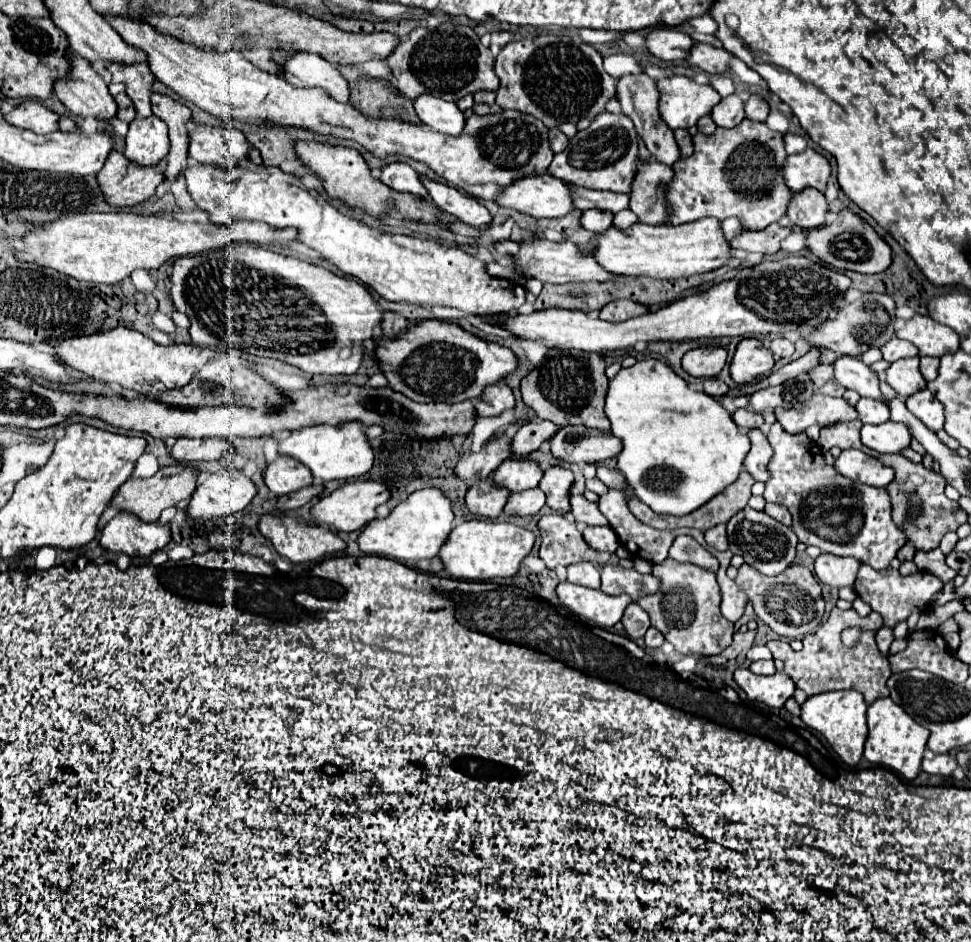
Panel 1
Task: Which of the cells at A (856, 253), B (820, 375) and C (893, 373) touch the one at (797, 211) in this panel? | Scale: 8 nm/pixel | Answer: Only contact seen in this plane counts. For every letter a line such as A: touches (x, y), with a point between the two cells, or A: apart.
A: touches (816, 227)
B: apart
C: apart

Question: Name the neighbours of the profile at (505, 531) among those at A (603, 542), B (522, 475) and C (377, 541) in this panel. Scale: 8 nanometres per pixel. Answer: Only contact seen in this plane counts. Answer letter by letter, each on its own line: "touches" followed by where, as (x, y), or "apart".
A: apart
B: apart
C: touches (445, 540)

